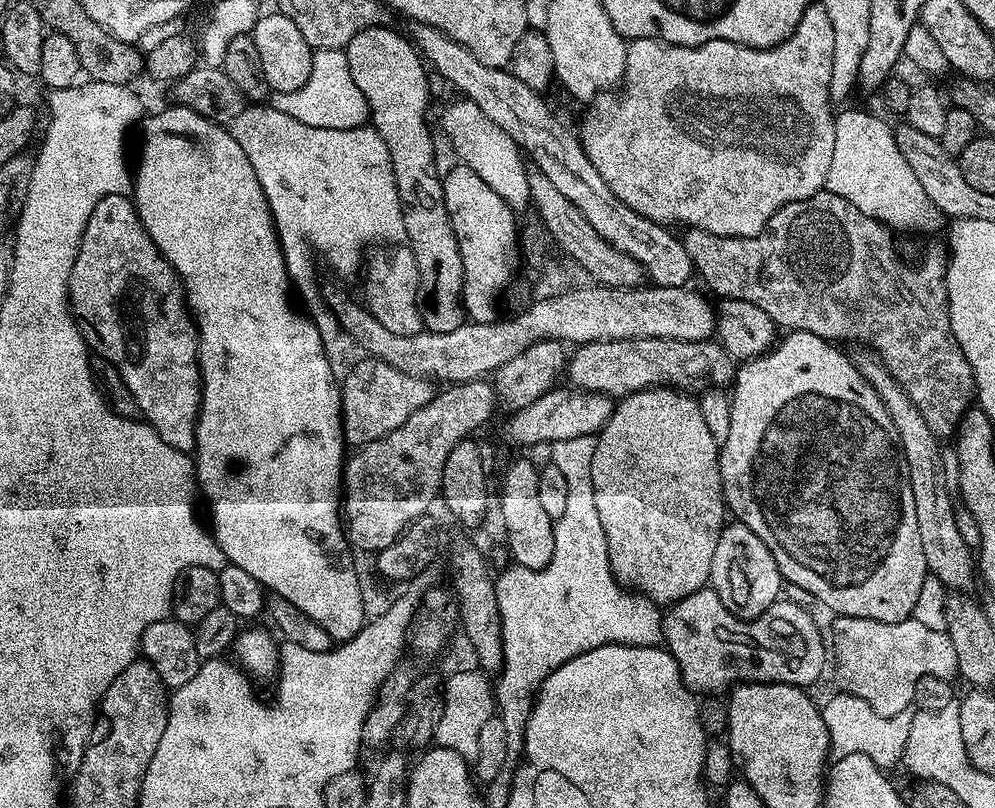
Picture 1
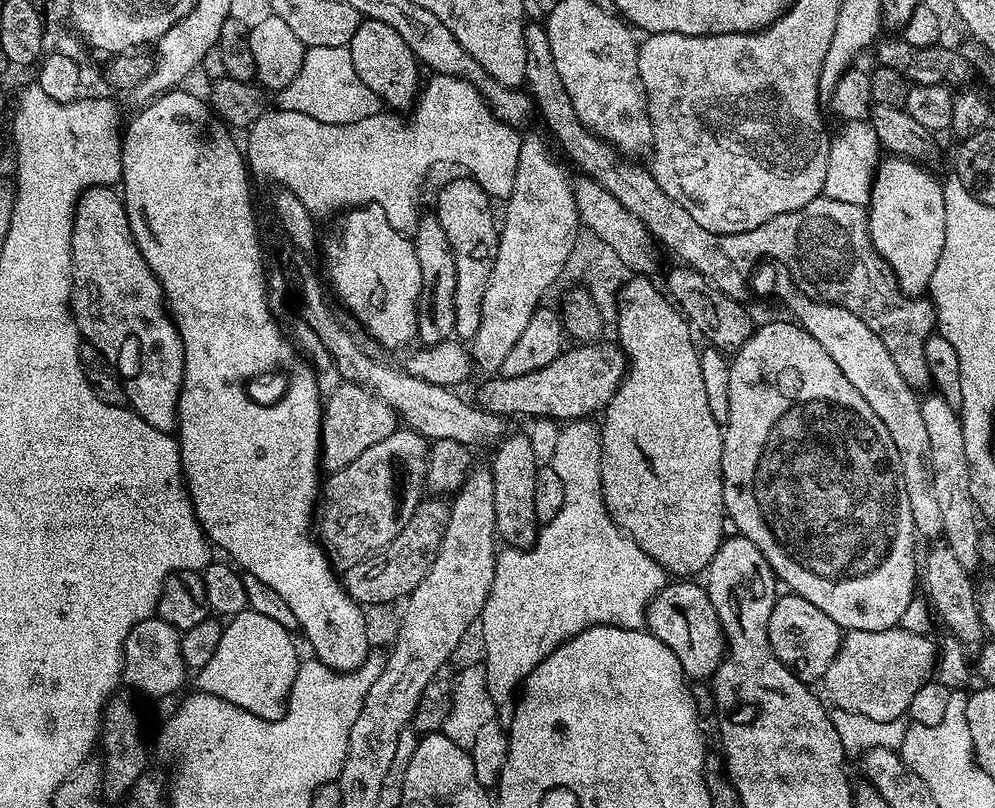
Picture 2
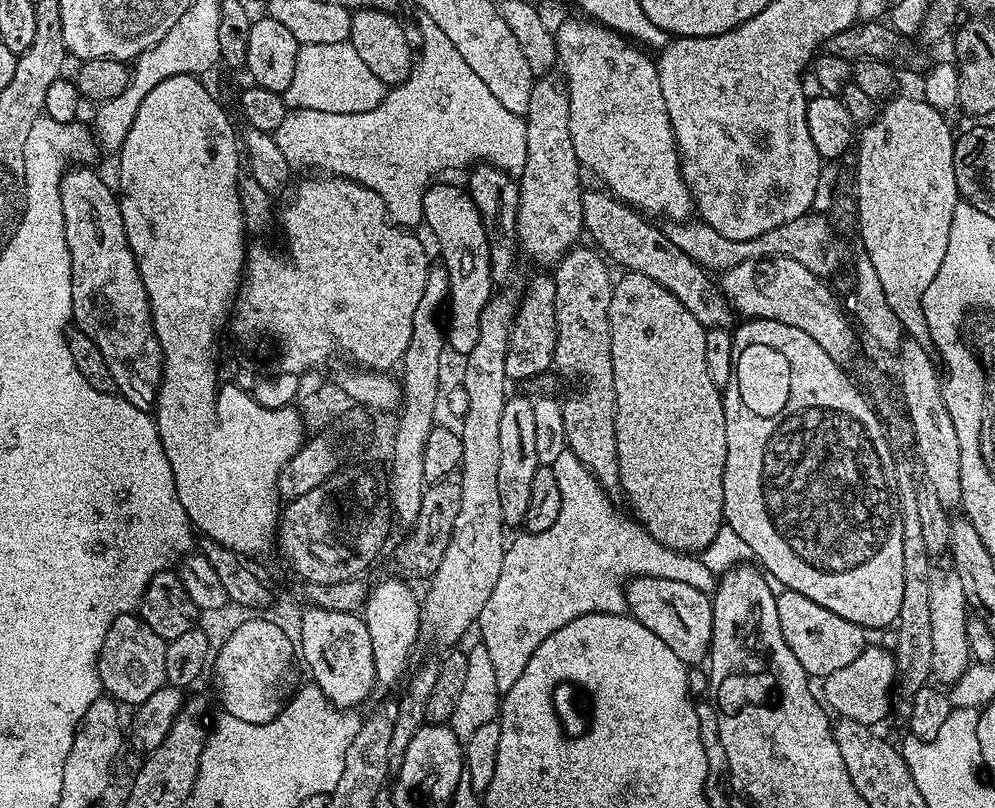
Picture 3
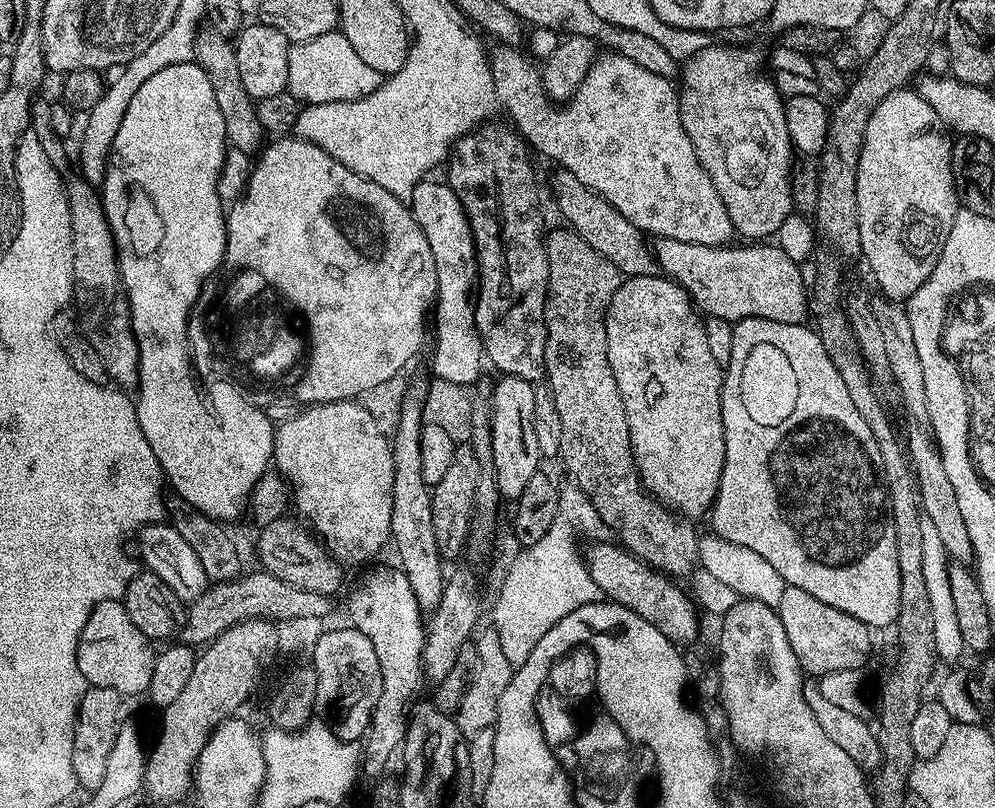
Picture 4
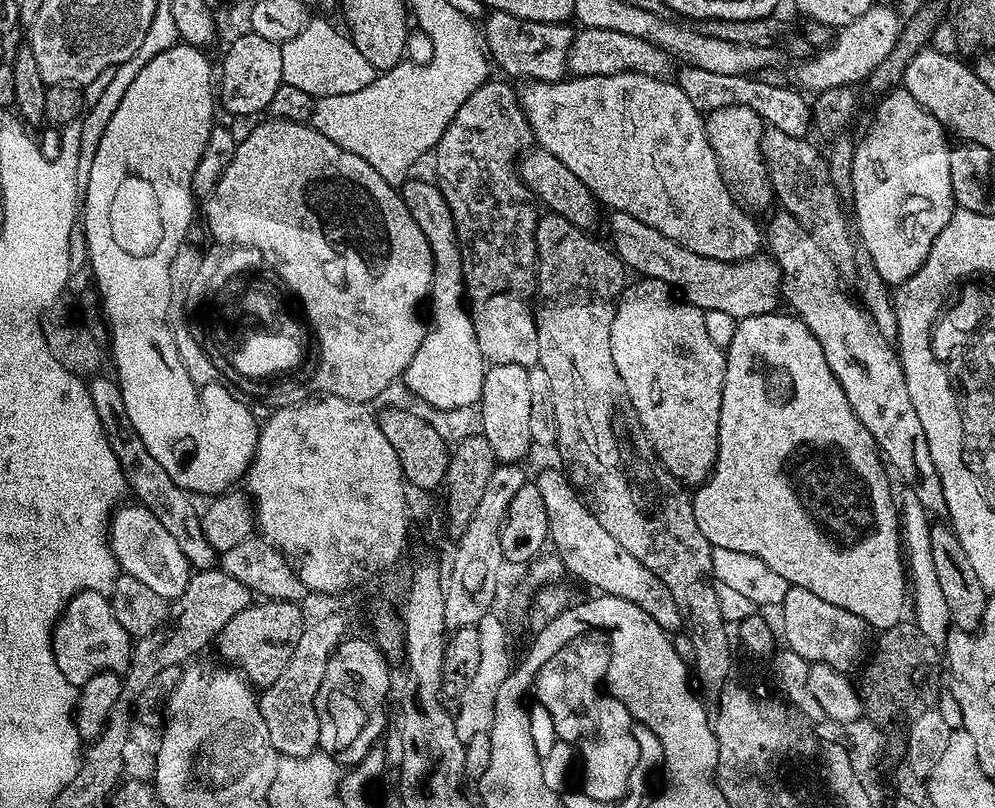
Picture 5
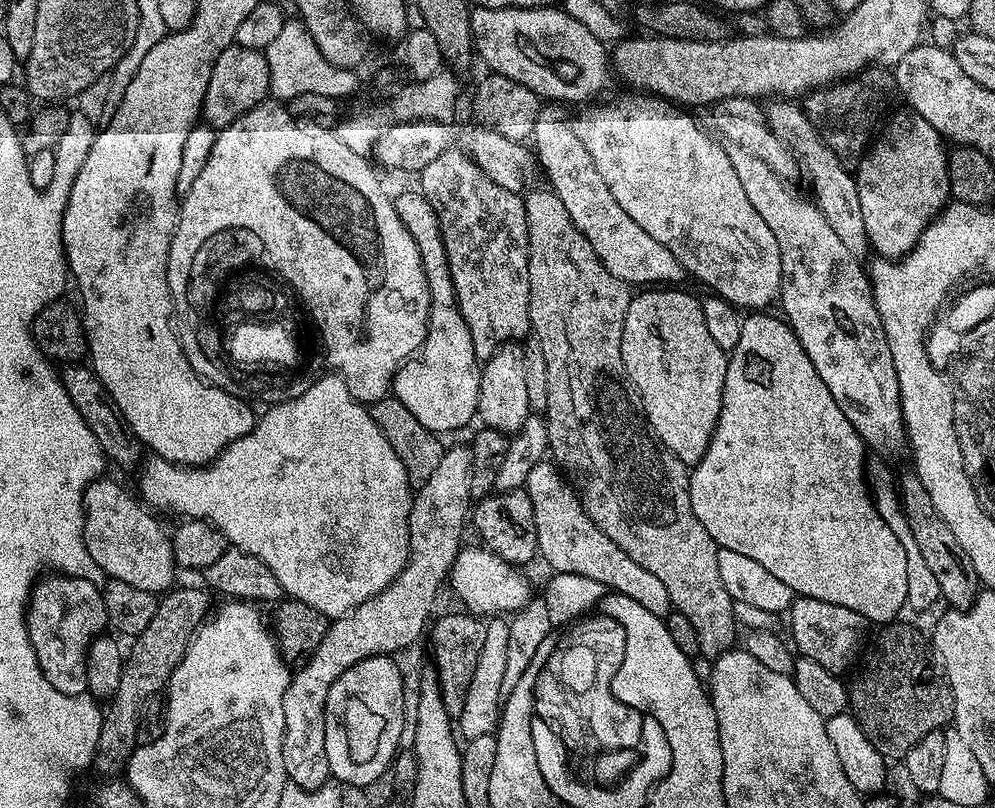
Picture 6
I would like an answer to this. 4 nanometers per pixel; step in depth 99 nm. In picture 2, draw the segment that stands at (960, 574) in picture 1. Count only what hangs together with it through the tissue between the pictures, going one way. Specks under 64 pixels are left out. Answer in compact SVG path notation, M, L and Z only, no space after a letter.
M761 263L750 277L750 288L760 296L777 296L784 300L788 307L787 315L801 328L805 328L810 338L814 338L814 342L818 342L818 346L822 346L822 350L826 350L830 358L834 358L838 370L842 370L854 390L858 390L858 394L866 398L870 410L874 410L874 414L882 418L882 426L886 426L886 431L894 442L894 450L898 450L902 482L906 482L906 499L910 501L910 514L914 518L917 533L921 537L943 537L942 514L938 501L934 499L934 482L928 465L930 444L927 441L926 426L922 422L921 397L917 389L909 386L906 378L902 378L894 358L890 358L890 350L886 350L886 342L882 342L882 338L878 338L878 334L874 334L874 330L870 330L870 326L866 326L862 318L858 318L858 314L850 314L850 310L842 306L825 304L823 300L799 291L792 276L781 264Z

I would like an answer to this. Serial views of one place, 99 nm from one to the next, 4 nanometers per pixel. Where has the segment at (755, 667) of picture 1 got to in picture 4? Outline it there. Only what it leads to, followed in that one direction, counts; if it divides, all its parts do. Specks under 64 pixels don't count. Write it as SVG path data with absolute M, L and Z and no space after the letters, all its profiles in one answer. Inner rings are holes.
M596 542L593 543L591 546L592 549L587 549L586 552L586 563L588 566L588 573L590 574L590 578L594 578L594 582L598 582L598 590L600 591L601 597L607 598L611 603L613 604L625 604L627 608L630 610L634 610L634 614L638 614L642 618L646 618L646 622L650 622L650 626L654 626L654 630L662 630L662 634L666 634L666 638L668 641L670 641L672 644L677 646L688 646L691 645L693 642L691 642L692 639L695 638L696 635L700 632L700 620L698 617L696 617L696 612L698 613L697 605L694 603L693 597L689 595L687 591L685 593L682 589L679 588L677 581L675 579L669 578L665 573L652 568L648 564L644 563L643 560L640 560L636 556L633 556L631 552L628 551L627 548L621 546L619 543L611 542L612 544L608 544L609 542ZM785 585L776 609L786 629L791 649L807 675L819 678L836 670L859 671L867 660L872 648L872 632L868 625L819 601L814 594Z

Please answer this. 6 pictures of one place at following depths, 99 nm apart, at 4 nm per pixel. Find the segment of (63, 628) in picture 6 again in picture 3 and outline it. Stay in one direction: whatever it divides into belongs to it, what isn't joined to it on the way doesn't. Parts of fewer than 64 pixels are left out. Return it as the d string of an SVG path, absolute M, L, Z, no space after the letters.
M127 612L114 618L102 642L102 650L96 663L101 689L121 705L142 704L150 694L168 684L167 645L168 641L154 634L154 630L150 630L150 626L146 626L139 615Z

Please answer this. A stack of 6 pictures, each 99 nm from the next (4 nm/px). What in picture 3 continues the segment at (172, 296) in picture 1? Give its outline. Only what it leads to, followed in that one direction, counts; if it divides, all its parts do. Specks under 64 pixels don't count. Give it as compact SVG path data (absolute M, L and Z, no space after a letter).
M72 166L65 171L60 179L60 193L62 194L62 218L66 230L66 246L70 250L70 266L72 267L72 314L71 319L79 331L88 335L96 343L98 350L102 350L102 358L106 358L106 366L110 366L110 374L115 391L123 396L126 402L145 410L151 409L156 403L156 389L160 386L160 374L164 371L164 356L160 353L160 343L152 329L152 311L148 306L146 288L142 286L140 271L136 265L136 259L132 253L132 247L128 245L126 238L126 226L122 226L122 210L117 193L108 189L108 184L92 169L92 166Z

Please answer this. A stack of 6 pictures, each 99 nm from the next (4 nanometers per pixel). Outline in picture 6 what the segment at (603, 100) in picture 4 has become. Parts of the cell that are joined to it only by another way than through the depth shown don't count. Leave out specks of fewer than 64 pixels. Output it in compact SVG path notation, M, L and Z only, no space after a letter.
M651 94L632 95L636 96L624 96L609 104L597 103L592 106L597 108L582 113L580 121L577 119L574 124L582 146L590 150L598 174L602 174L602 182L606 182L610 194L614 194L618 206L622 206L654 242L662 242L662 246L678 258L689 277L701 280L727 304L741 310L764 310L767 304L775 305L782 280L778 242L758 210L754 210L750 198L746 198L725 145L720 145L719 139L711 140L696 125L694 117L687 116L684 113L687 111L669 101Z

